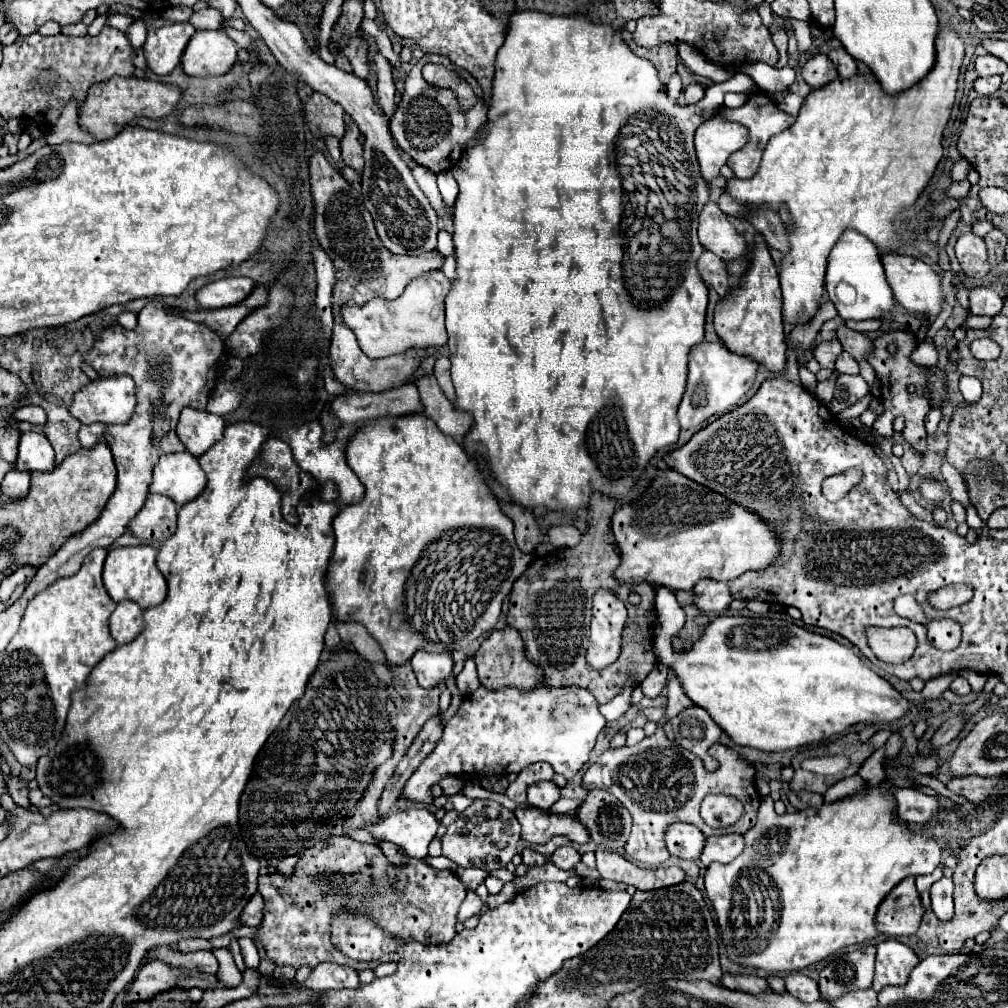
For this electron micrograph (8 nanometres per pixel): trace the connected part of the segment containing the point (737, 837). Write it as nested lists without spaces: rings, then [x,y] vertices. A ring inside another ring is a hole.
[[[742,834],[710,836],[706,840],[704,852],[702,852],[702,866],[710,866],[712,862],[730,862],[740,852],[744,852],[744,836]]]

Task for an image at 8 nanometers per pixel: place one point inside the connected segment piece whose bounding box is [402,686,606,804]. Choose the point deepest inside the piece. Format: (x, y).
(494, 731)

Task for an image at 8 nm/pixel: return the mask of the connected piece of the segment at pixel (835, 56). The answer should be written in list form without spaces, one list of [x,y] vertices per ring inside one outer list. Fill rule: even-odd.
[[[844,48],[830,50],[830,52],[828,52],[828,58],[834,62],[840,78],[850,78],[850,76],[856,76],[856,74],[858,74],[856,60],[854,60],[852,56],[848,56],[848,52],[846,52]]]

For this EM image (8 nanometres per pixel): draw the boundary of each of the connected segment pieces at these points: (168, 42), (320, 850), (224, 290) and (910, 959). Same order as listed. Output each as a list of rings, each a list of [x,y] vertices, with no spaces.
[[[156,20],[148,26],[148,38],[144,42],[144,54],[148,66],[156,74],[168,74],[178,64],[186,50],[186,44],[194,36],[196,28],[190,22],[170,22]]]
[[[330,836],[316,846],[302,852],[294,874],[284,876],[280,872],[262,874],[258,878],[258,892],[264,898],[264,918],[258,926],[256,936],[252,938],[260,944],[270,960],[276,964],[290,964],[290,966],[316,966],[320,962],[338,962],[338,964],[352,964],[348,956],[344,956],[336,946],[332,946],[332,920],[336,912],[348,910],[354,916],[366,916],[382,930],[390,932],[394,938],[400,940],[418,940],[422,944],[444,944],[450,942],[456,934],[456,912],[466,896],[464,884],[458,876],[450,870],[436,870],[424,860],[408,860],[402,866],[394,866],[378,846],[362,844],[348,836]]]
[[[224,278],[216,280],[196,292],[196,300],[206,310],[216,310],[224,306],[234,306],[246,300],[254,290],[254,280],[250,278]]]
[[[884,940],[878,944],[876,954],[876,974],[872,988],[880,992],[886,986],[904,986],[908,982],[910,970],[920,962],[918,954],[898,942],[898,940]]]

